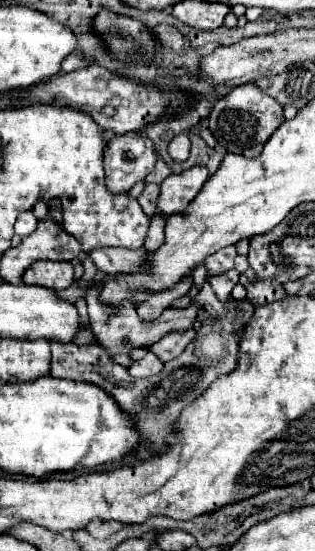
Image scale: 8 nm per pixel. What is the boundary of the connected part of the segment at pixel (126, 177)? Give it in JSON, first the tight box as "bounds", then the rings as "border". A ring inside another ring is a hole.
{"bounds":[105,133,157,193],"border":[[[141,133],[113,135],[105,147],[105,185],[111,193],[125,193],[153,171],[157,161],[153,143]]]}

